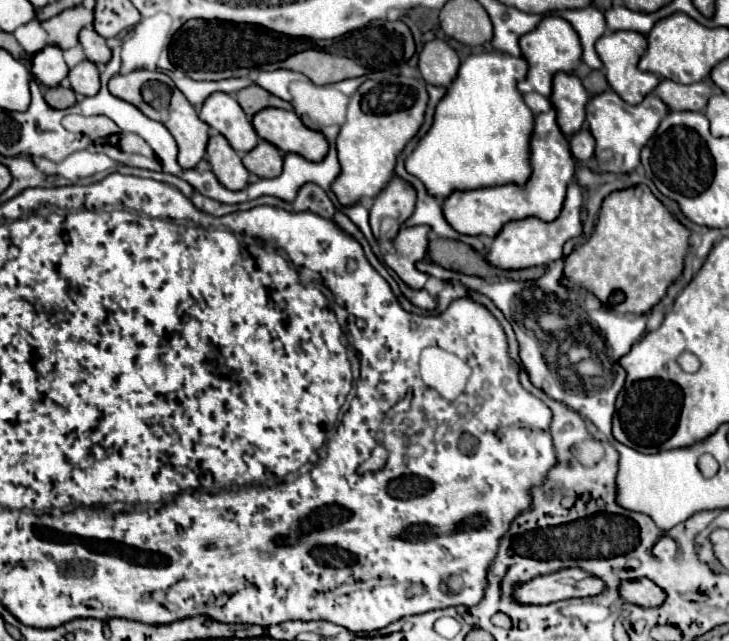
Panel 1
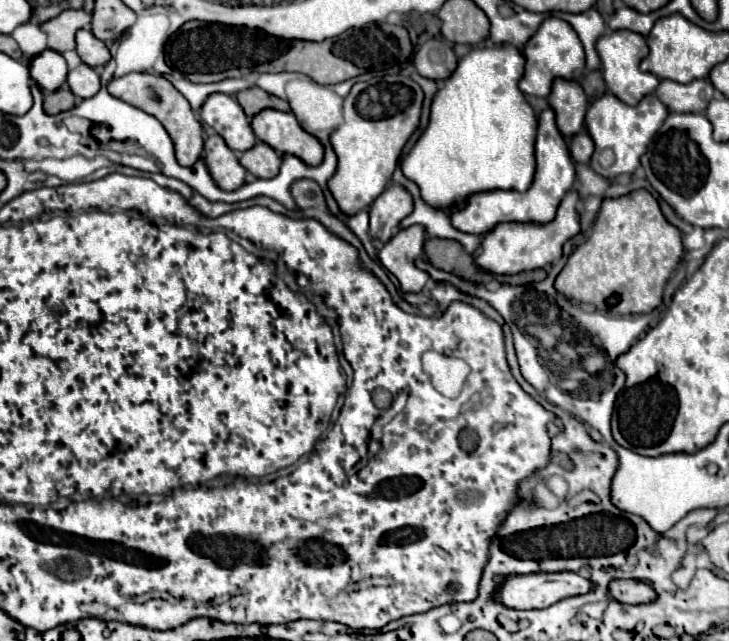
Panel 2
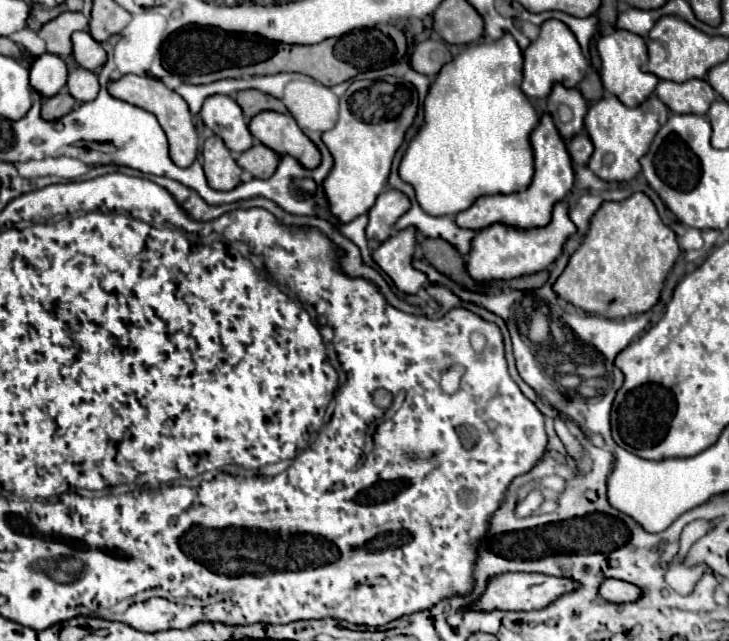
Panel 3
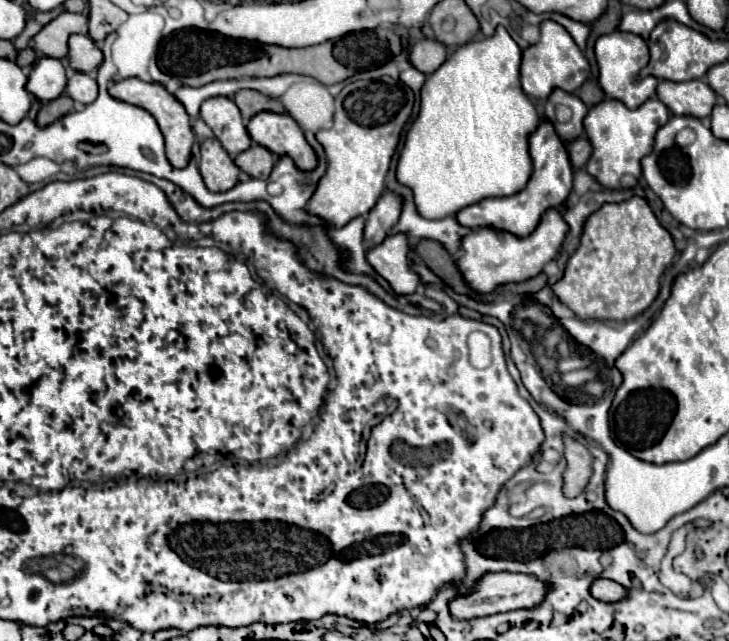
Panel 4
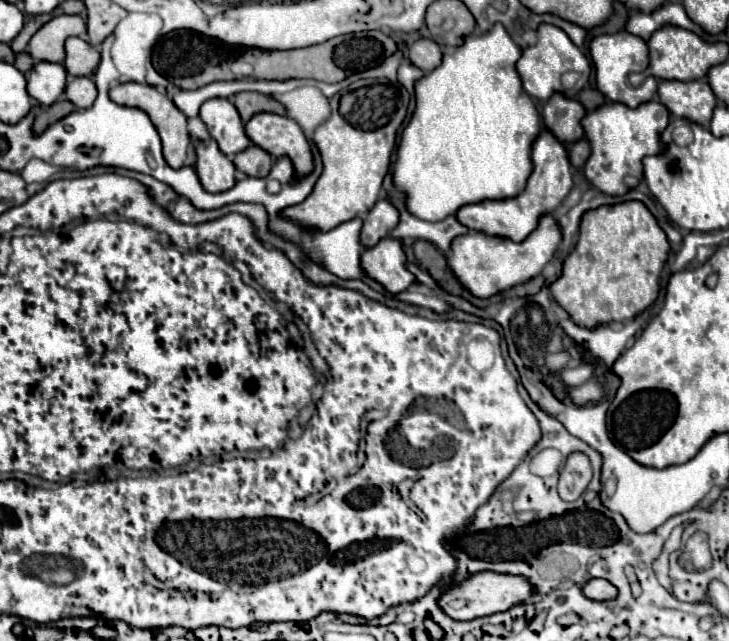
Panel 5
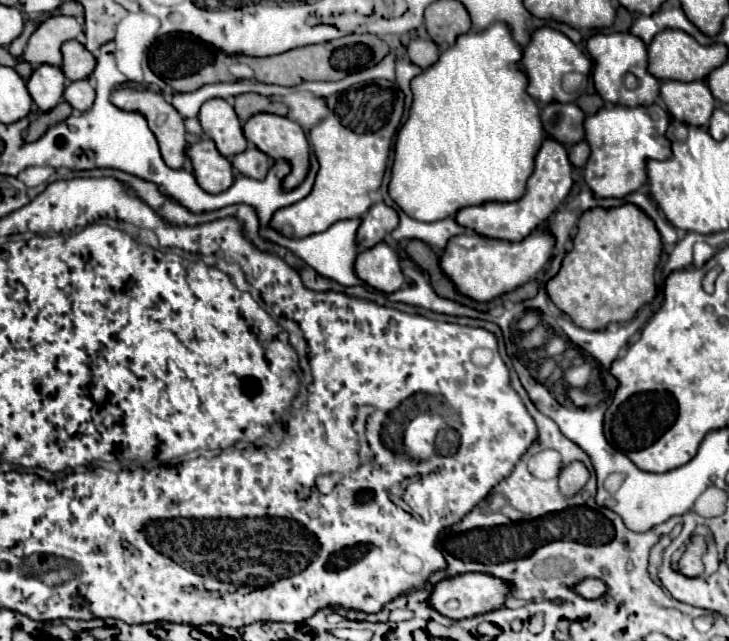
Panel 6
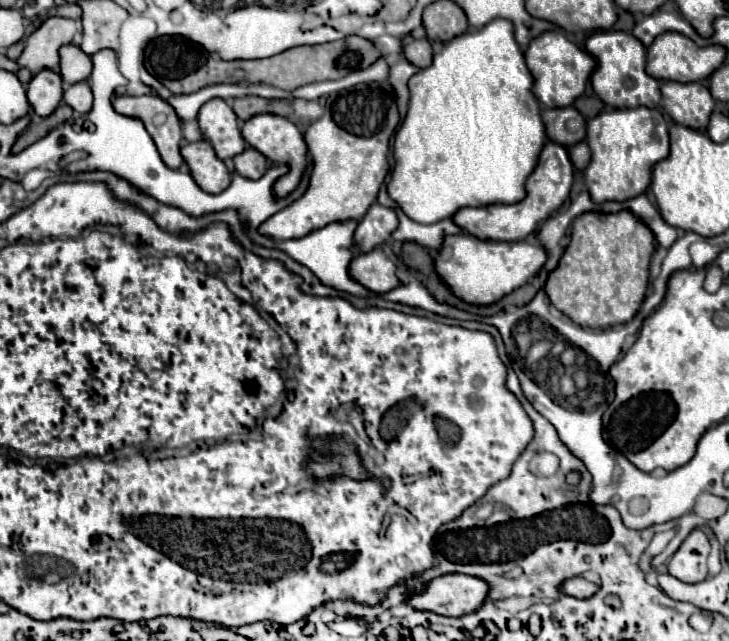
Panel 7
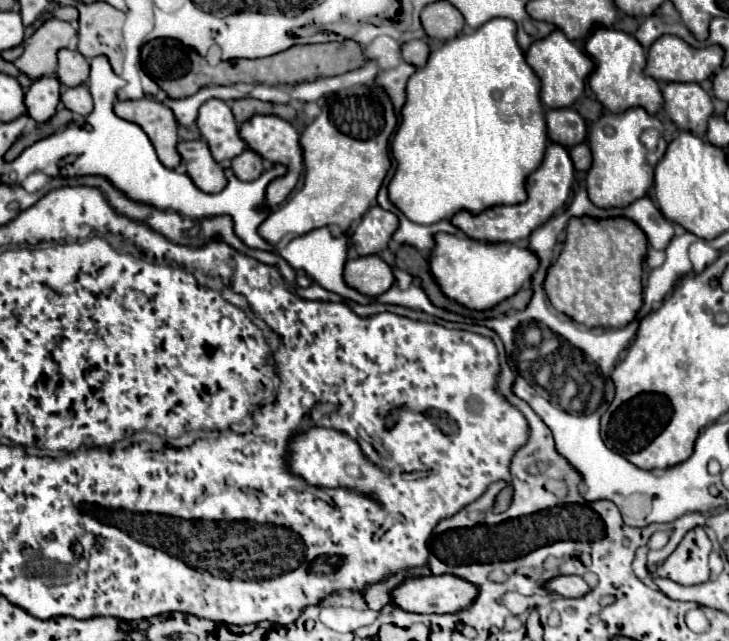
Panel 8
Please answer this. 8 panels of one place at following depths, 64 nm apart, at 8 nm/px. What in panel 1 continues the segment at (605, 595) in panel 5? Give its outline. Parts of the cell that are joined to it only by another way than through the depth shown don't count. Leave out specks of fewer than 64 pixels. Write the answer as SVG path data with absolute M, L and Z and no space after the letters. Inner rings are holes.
M640 578L640 580L624 580L620 582L618 588L620 596L624 600L628 600L630 604L638 604L644 608L652 608L652 606L660 606L666 598L664 590L658 588L652 580L648 578Z

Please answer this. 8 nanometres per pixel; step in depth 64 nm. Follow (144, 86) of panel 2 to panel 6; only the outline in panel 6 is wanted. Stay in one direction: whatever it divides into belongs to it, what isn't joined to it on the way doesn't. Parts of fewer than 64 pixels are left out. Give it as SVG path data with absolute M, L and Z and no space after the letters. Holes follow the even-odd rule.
M124 88L124 90L114 90L112 92L112 104L116 108L120 108L120 110L126 110L126 112L140 112L146 118L148 128L152 130L152 134L158 140L158 146L160 146L160 152L162 152L164 162L170 168L182 168L182 164L186 160L186 138L184 138L186 130L184 130L184 118L176 112L176 108L172 104L168 104L164 100L162 94L154 94L154 92L140 90L140 88Z

